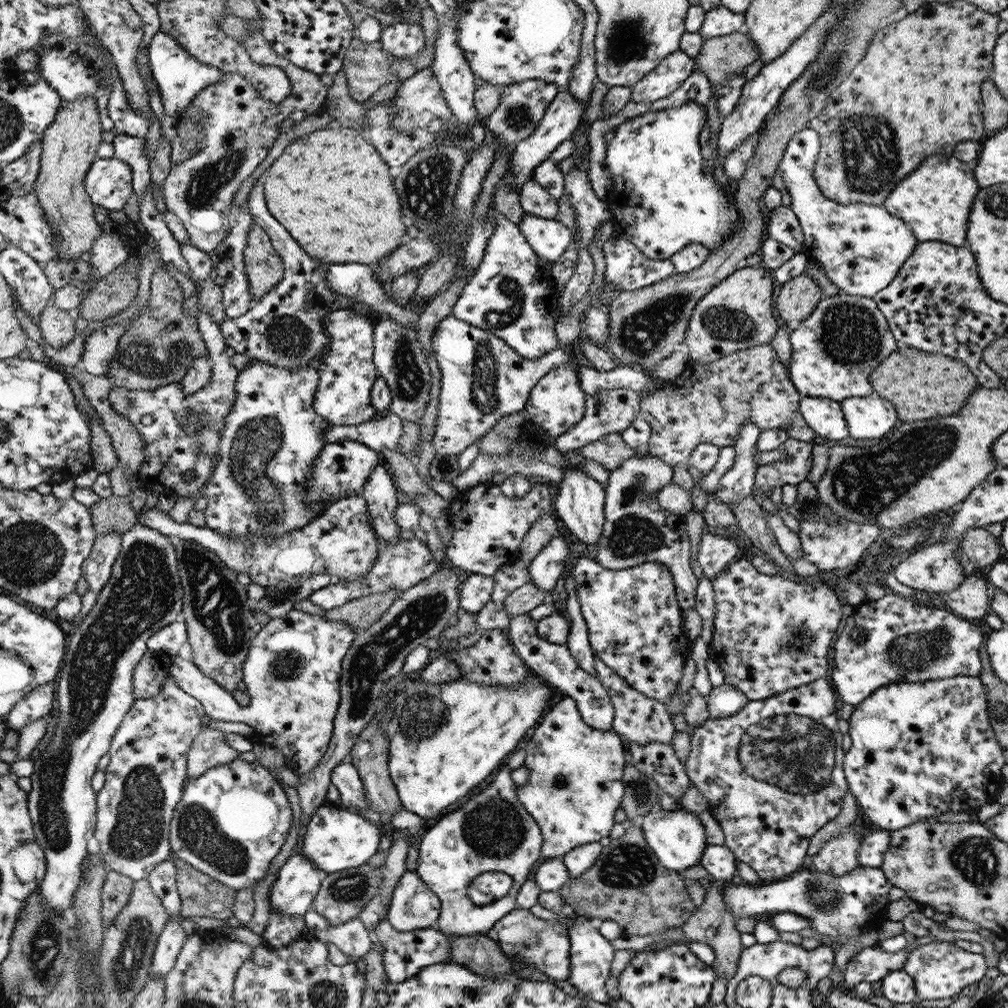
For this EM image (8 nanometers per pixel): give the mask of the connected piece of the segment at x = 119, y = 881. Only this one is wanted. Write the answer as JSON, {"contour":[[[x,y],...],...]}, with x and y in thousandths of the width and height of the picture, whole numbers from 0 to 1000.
{"contour":[[[107,864],[102,882],[102,902],[100,903],[104,921],[111,917],[119,903],[125,899],[132,882],[132,875],[133,873],[128,869]]]}

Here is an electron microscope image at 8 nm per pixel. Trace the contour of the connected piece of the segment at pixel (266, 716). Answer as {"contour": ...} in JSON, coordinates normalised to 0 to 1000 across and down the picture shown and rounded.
{"contour":[[[290,604],[283,612],[268,614],[258,627],[249,633],[249,640],[241,659],[241,676],[249,692],[248,698],[244,701],[234,698],[210,698],[211,675],[200,669],[191,657],[177,650],[170,653],[168,671],[174,673],[181,685],[191,689],[196,696],[201,696],[208,714],[238,716],[250,721],[252,727],[260,731],[260,735],[280,746],[284,759],[290,762],[296,771],[302,771],[302,768],[308,767],[325,746],[325,738],[330,730],[330,714],[335,708],[337,698],[338,657],[354,629],[355,626],[342,617],[323,615],[317,610],[308,610],[295,604]]]}

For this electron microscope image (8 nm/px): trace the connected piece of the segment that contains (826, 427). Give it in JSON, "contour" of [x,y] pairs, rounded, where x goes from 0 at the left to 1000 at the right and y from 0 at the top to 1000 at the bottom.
{"contour":[[[796,393],[793,409],[812,433],[821,437],[841,435],[842,427],[832,399],[822,395]]]}

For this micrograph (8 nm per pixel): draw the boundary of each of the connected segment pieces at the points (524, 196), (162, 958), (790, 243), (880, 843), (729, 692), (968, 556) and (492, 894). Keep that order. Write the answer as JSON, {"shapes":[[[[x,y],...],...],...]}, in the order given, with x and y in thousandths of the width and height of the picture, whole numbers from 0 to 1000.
{"shapes":[[[[530,176],[524,178],[515,190],[516,200],[521,211],[534,213],[538,216],[550,217],[554,212],[553,197],[544,192],[544,189]]],[[[170,910],[155,934],[149,969],[161,969],[173,960],[176,948],[185,933],[180,913]]],[[[774,203],[760,211],[760,236],[780,242],[789,251],[796,250],[797,231],[788,209],[784,205]]],[[[868,821],[858,827],[852,835],[851,856],[854,860],[874,861],[877,849],[883,841],[883,826],[881,823]]],[[[718,678],[708,682],[702,688],[701,694],[703,712],[712,713],[731,708],[742,695],[735,685],[723,679]]],[[[977,524],[962,525],[958,528],[956,538],[952,538],[955,555],[965,563],[985,561],[996,549],[991,535]]],[[[484,865],[473,869],[463,884],[468,896],[481,899],[502,889],[508,878],[509,871],[506,868]]]]}

